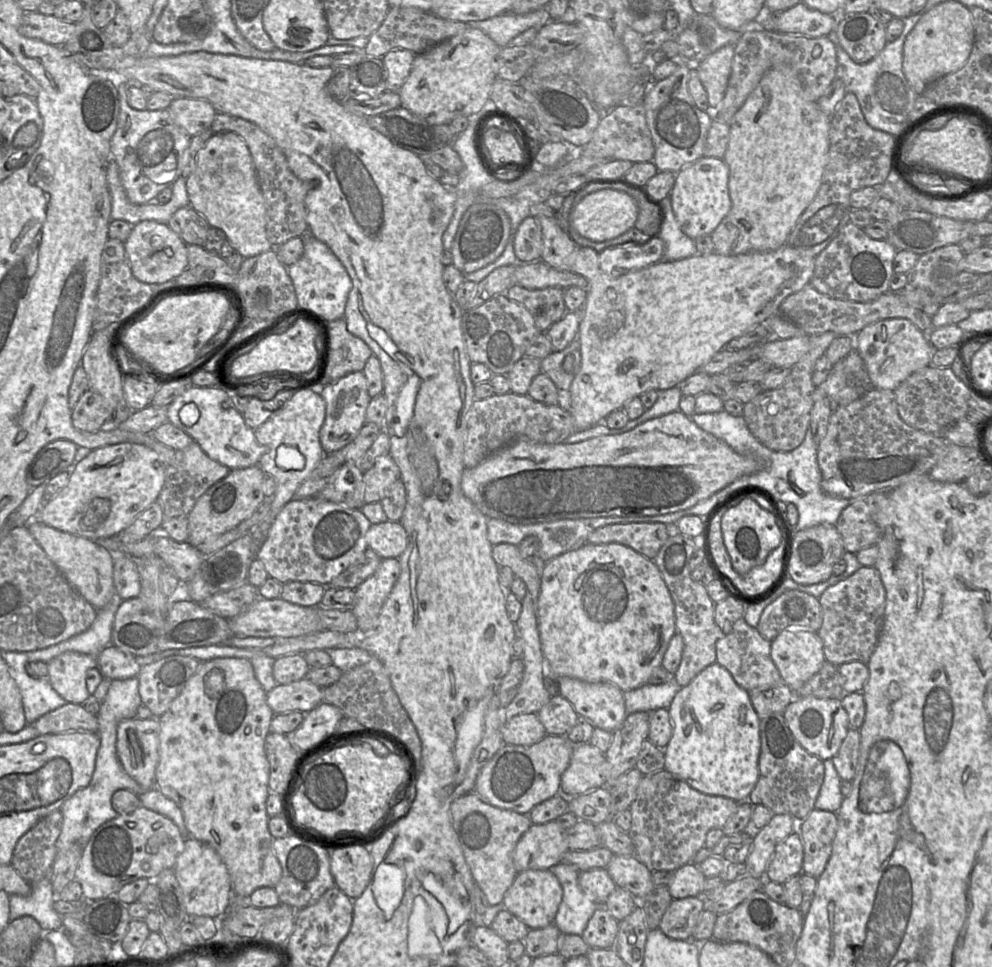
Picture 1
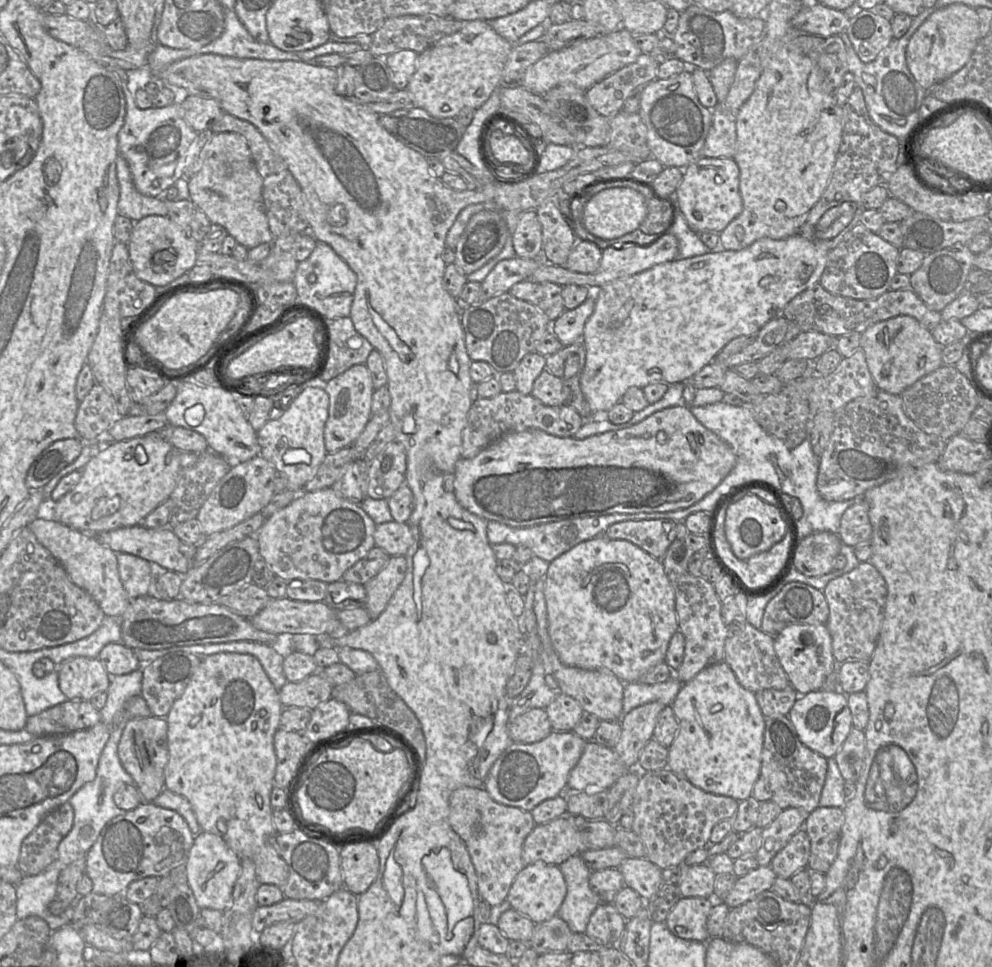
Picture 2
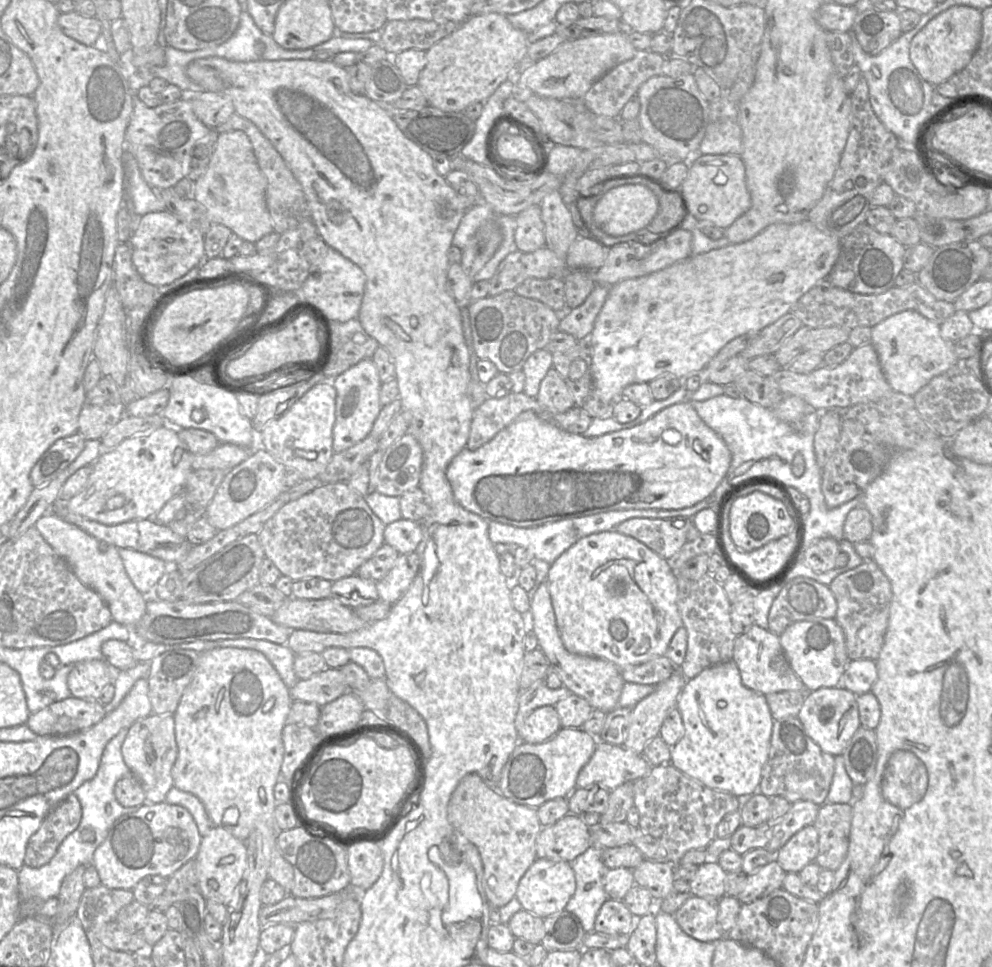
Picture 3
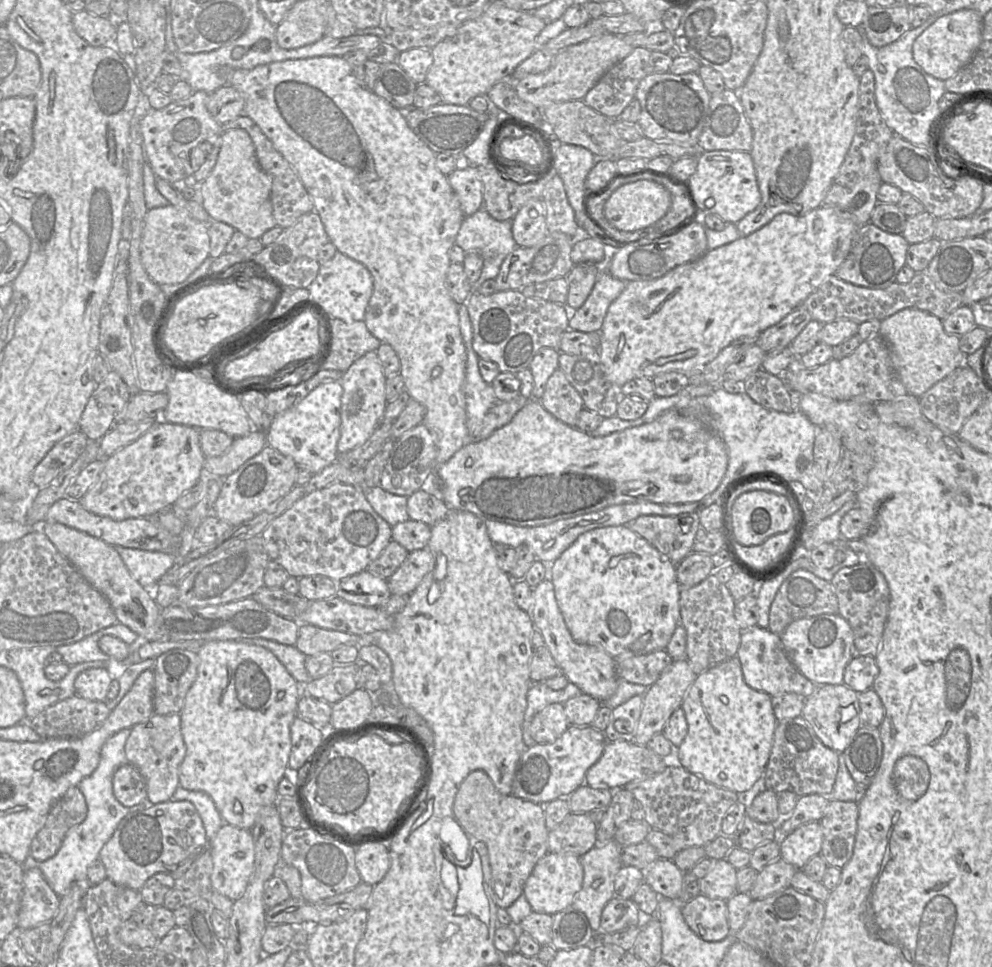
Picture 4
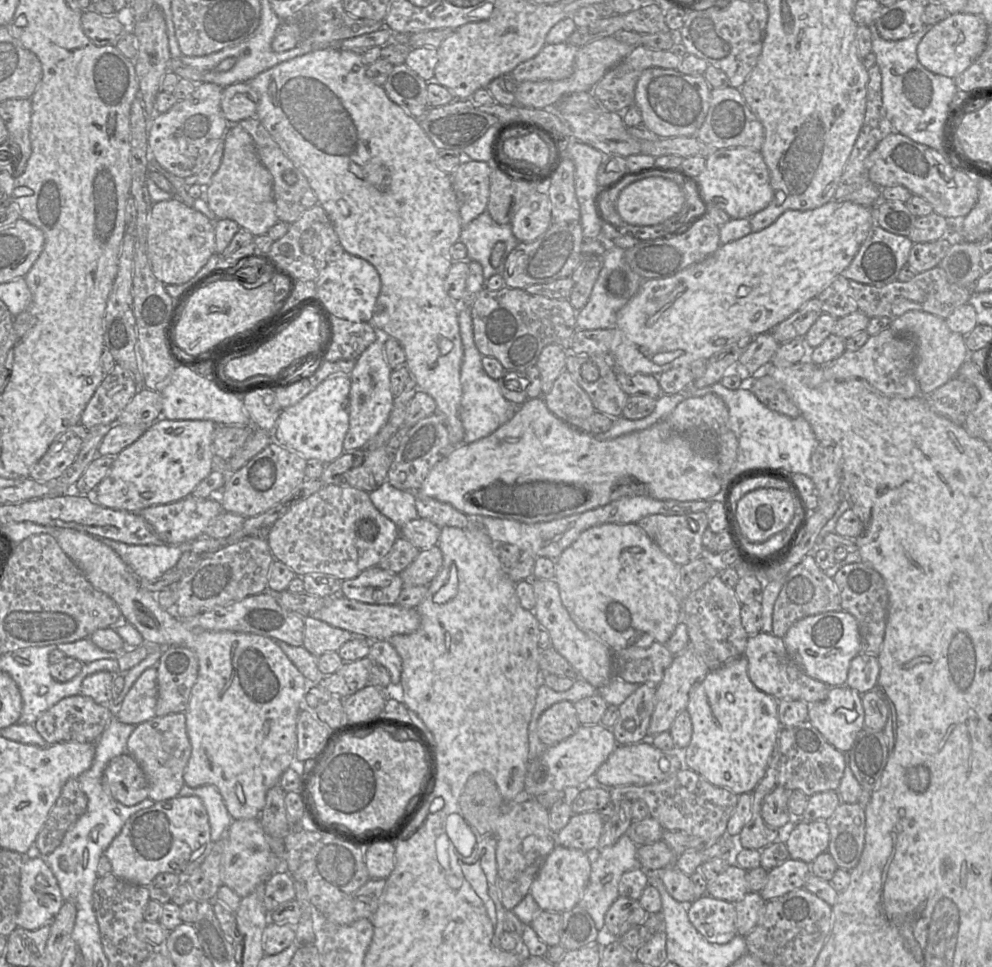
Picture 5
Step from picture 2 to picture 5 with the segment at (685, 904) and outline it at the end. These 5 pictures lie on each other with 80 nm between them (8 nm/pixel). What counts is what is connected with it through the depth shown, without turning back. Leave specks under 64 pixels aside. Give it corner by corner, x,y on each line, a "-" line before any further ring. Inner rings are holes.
705,894
688,904
688,918
710,943
726,944
737,934
735,903

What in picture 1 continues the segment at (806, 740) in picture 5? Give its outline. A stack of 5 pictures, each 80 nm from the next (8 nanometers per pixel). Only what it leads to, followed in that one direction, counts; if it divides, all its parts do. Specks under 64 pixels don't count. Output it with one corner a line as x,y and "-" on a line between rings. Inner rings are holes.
772,713
760,718
759,729
759,776
747,801
752,805
764,805
774,814
789,814
796,821
801,821
815,809
815,801
824,781
824,763
807,752
795,739
783,713

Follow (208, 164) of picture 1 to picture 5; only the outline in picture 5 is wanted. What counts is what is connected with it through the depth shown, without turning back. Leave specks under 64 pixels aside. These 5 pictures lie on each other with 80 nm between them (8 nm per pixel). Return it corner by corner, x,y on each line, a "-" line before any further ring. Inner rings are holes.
230,124
219,169
207,187
208,206
219,219
235,221
253,236
265,235
279,220
274,201
273,176
261,163
251,135
240,125

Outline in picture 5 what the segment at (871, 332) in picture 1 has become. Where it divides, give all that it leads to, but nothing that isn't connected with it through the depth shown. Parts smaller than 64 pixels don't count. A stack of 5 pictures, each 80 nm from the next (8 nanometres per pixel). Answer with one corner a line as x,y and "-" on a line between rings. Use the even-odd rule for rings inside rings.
910,310
892,319
889,328
895,333
912,338
915,344
914,376
923,396
956,377
960,367
970,356
965,336
950,330
945,319
934,314

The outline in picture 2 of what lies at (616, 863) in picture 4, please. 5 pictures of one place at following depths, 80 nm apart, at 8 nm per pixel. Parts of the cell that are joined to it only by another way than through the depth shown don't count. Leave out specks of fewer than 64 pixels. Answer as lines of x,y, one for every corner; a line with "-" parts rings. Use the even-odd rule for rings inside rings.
574,855
558,866
564,876
567,893
556,915
568,924
573,933
584,933
592,913
602,903
600,897
589,885
592,870
580,855

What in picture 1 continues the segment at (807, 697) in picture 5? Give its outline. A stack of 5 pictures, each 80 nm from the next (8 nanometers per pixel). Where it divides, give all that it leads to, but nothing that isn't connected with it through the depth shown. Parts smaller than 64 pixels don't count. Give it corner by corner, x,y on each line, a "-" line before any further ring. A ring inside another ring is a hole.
744,618
736,621
732,631
717,641
716,662
727,669
735,682
746,691
784,683
771,657
771,641
764,638
757,628
751,627

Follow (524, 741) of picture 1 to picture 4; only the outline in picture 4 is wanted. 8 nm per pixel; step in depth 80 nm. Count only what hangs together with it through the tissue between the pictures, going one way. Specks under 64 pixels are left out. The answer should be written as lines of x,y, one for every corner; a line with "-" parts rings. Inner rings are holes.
553,703
540,710
530,724
530,735
536,744
556,741
570,726
562,703

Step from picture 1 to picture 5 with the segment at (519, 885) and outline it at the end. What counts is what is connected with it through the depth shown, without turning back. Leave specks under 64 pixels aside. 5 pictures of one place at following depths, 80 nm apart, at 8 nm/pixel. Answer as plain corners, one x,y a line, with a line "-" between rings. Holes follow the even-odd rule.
557,845
547,856
533,880
529,894
543,911
563,913
573,909
588,884
591,863
588,853

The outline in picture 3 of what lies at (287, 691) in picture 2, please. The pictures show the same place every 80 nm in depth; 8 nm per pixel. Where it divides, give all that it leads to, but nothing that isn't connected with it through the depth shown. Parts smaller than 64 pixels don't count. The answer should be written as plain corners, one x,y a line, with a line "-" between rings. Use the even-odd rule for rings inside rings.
326,668
306,680
298,682
290,689
293,701
315,703
322,707
349,690
345,676
339,668

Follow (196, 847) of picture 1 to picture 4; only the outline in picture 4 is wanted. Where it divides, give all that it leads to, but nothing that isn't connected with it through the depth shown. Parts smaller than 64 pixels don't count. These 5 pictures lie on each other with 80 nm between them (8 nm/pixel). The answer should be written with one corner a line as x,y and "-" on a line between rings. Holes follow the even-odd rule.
224,823
216,836
209,841
213,861
211,884
214,891
231,900
237,900
244,894
254,872
255,847
250,829
242,829

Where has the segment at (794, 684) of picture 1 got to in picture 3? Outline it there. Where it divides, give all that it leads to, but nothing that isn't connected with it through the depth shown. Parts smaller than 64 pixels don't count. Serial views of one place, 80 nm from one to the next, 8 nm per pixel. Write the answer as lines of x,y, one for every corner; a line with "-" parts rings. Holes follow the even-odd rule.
814,619
791,624
780,636
781,646
788,662
803,682
806,691
839,686
850,659
845,636
835,619

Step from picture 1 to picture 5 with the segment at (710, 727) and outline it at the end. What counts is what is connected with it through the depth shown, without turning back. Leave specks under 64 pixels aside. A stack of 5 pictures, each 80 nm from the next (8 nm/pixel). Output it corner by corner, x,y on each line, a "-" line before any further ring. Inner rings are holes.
739,656
719,668
710,669
704,680
692,692
686,711
692,721
692,738
685,748
685,765
712,785
727,788
738,796
752,793
764,777
775,749
781,723
778,700
760,691
748,675
748,660

